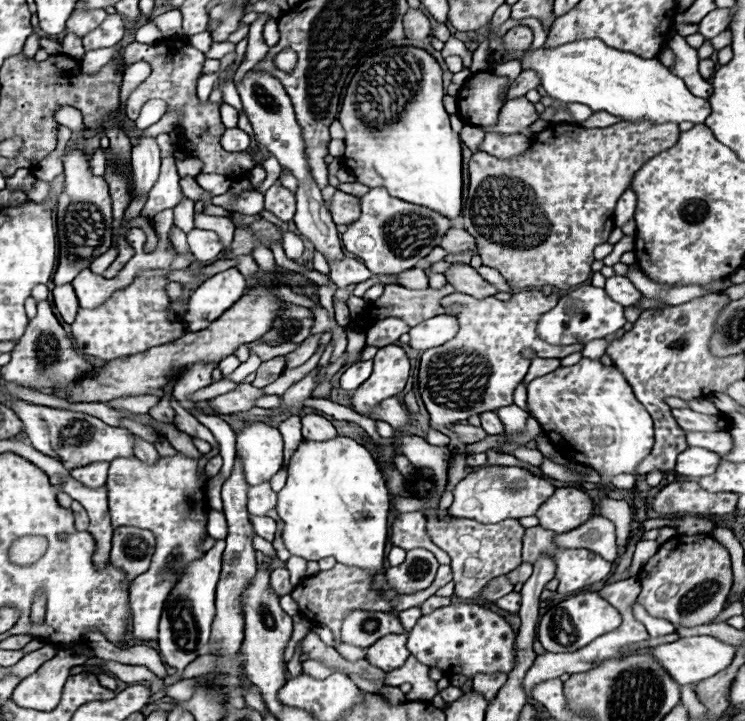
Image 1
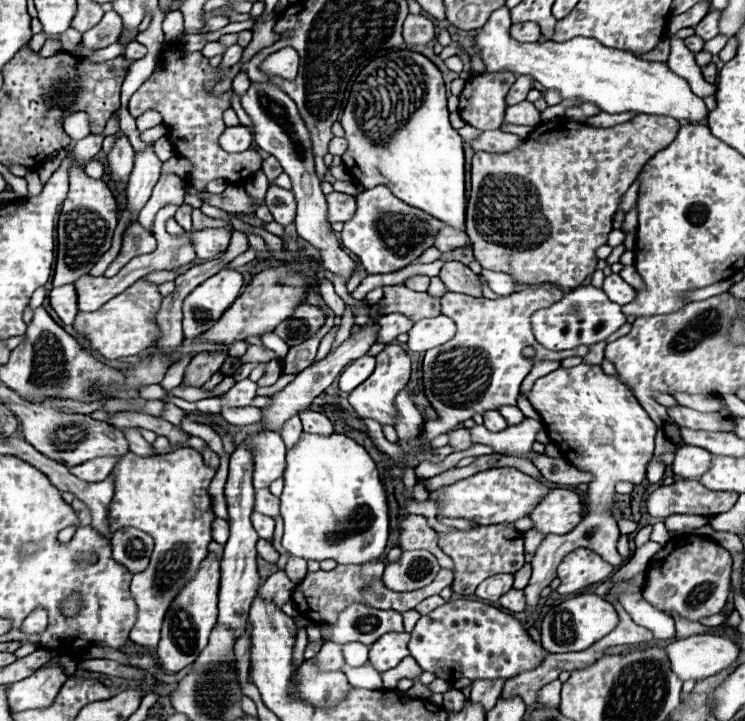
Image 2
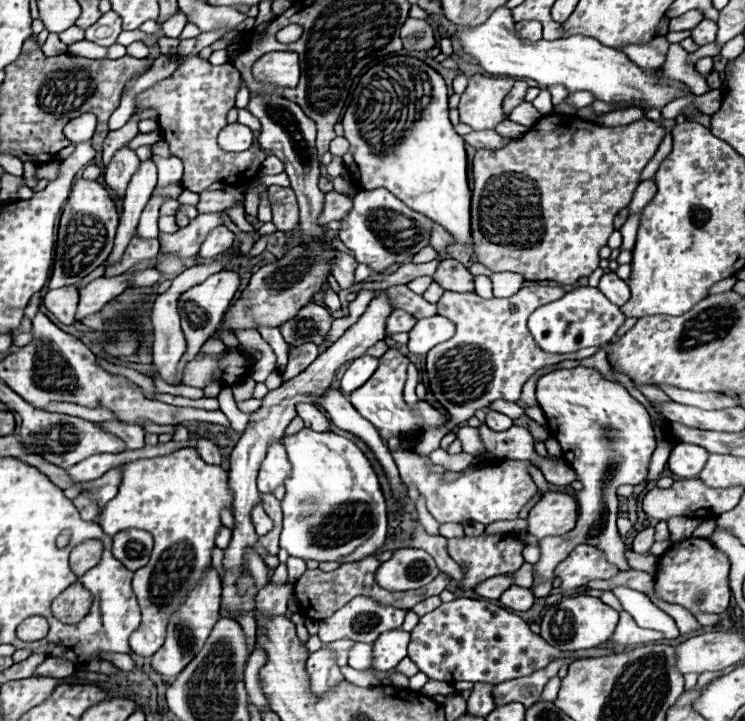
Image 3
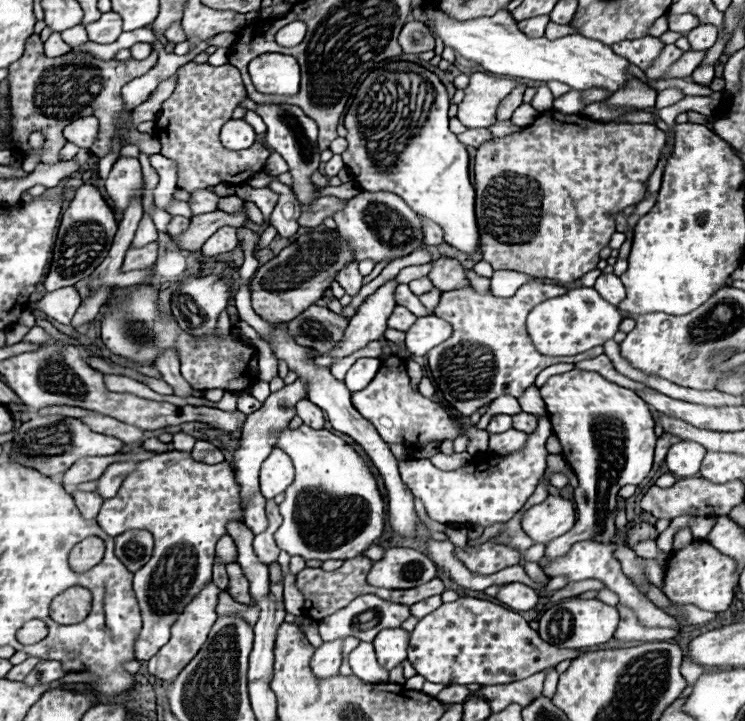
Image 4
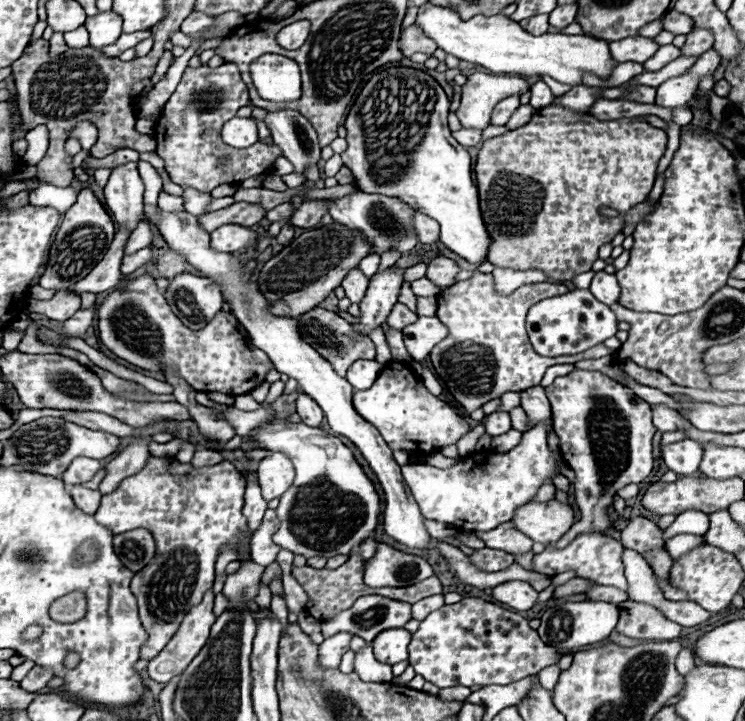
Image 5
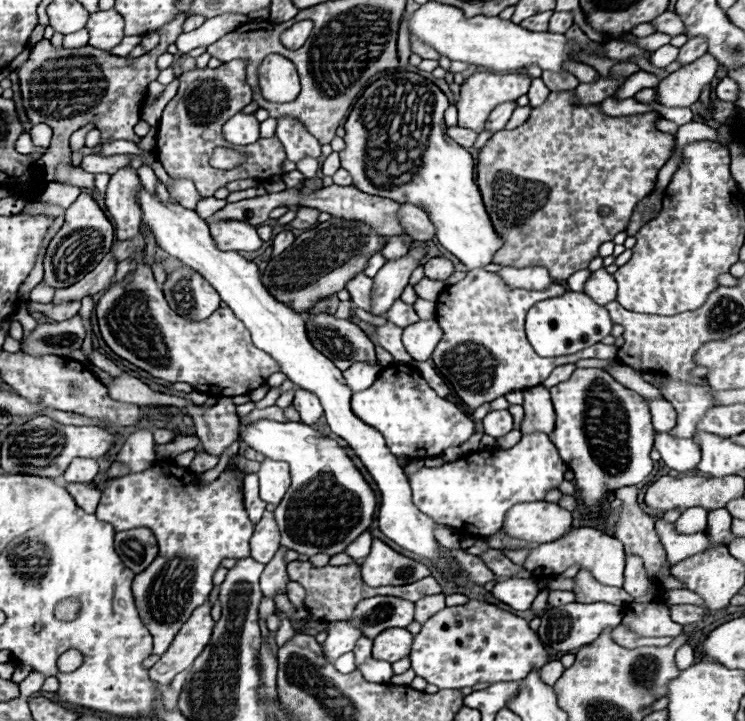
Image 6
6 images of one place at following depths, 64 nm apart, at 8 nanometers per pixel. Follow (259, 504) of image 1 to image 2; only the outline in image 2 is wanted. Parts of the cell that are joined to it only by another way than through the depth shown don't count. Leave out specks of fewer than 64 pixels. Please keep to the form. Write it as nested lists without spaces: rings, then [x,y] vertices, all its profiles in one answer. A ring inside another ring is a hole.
[[[268,488],[264,490],[256,490],[256,504],[254,504],[254,510],[266,514],[266,516],[280,516],[280,500],[276,496],[270,494]]]

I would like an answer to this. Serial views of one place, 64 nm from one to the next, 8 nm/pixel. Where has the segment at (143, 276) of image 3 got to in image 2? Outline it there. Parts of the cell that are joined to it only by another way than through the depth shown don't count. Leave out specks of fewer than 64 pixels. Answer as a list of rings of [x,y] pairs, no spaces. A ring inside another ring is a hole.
[[[154,271],[144,276],[144,280],[154,282],[154,284],[162,284],[162,282],[174,281],[178,275],[174,271]]]

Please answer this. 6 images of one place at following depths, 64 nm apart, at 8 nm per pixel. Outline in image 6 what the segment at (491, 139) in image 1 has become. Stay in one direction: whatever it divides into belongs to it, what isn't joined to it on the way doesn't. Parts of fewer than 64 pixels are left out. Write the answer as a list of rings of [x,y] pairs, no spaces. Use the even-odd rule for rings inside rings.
[[[448,126],[446,128],[446,134],[452,138],[452,140],[456,140],[460,146],[464,146],[464,148],[468,148],[468,146],[472,146],[474,144],[474,140],[476,140],[476,132],[472,132],[472,130],[468,130],[468,128],[460,128],[460,126]]]

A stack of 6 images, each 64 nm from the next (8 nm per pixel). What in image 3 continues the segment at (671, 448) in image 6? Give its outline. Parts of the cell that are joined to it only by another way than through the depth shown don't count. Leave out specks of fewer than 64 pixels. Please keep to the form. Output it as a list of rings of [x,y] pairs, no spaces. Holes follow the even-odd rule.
[[[676,444],[668,458],[668,468],[678,478],[694,478],[702,472],[708,460],[708,452],[696,444]]]

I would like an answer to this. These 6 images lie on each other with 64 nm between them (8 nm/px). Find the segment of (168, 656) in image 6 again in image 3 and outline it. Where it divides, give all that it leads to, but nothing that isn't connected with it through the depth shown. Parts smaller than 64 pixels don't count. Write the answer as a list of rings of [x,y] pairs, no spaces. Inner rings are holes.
[[[210,566],[208,572],[204,574],[204,578],[200,580],[200,584],[188,594],[188,600],[184,602],[184,606],[172,614],[172,620],[168,622],[166,642],[150,660],[154,672],[172,678],[172,676],[178,676],[186,668],[186,664],[190,664],[190,660],[196,656],[196,652],[200,652],[200,648],[204,646],[212,626],[220,620],[220,614],[218,614],[220,598],[222,598],[222,586],[220,586],[216,570]]]

